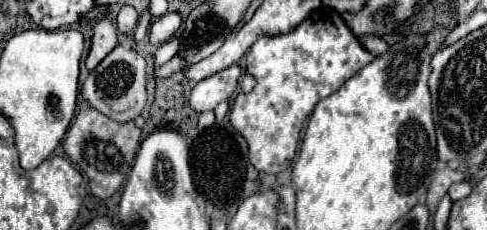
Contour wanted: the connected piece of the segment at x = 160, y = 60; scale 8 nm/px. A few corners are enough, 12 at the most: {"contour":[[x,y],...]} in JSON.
{"contour":[[176,36],[159,45],[154,66],[168,62],[178,51]]}

